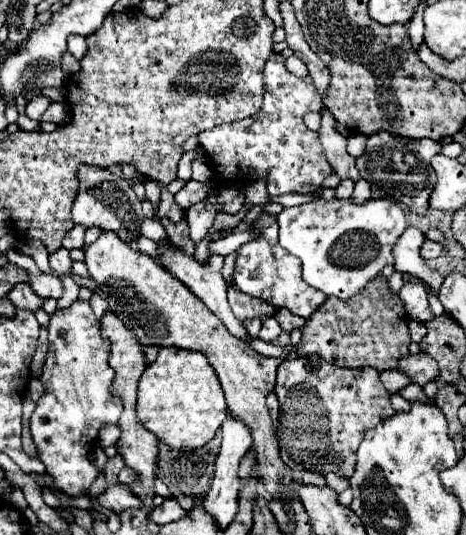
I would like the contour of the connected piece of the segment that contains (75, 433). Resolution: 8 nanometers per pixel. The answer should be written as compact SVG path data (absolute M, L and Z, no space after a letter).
M77 301L71 305L71 309L57 311L51 317L49 325L49 351L47 361L43 367L41 383L45 385L47 393L37 401L37 407L31 417L31 437L37 447L37 459L45 465L45 473L53 477L53 487L69 497L83 497L89 493L91 483L101 475L101 469L97 469L91 463L91 453L97 441L99 427L105 423L117 425L117 419L121 415L121 401L111 397L111 381L113 381L113 369L107 365L107 341L101 337L101 327L95 317L89 317L91 307L89 303Z

